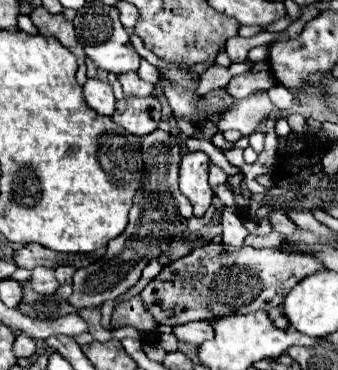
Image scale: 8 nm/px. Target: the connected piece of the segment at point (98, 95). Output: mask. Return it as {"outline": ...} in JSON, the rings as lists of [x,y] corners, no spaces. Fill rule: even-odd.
{"outline":[[[89,78],[87,84],[83,86],[83,96],[87,100],[87,104],[97,110],[99,114],[111,116],[115,110],[115,96],[113,96],[113,88],[107,82],[101,82],[97,78]]]}

